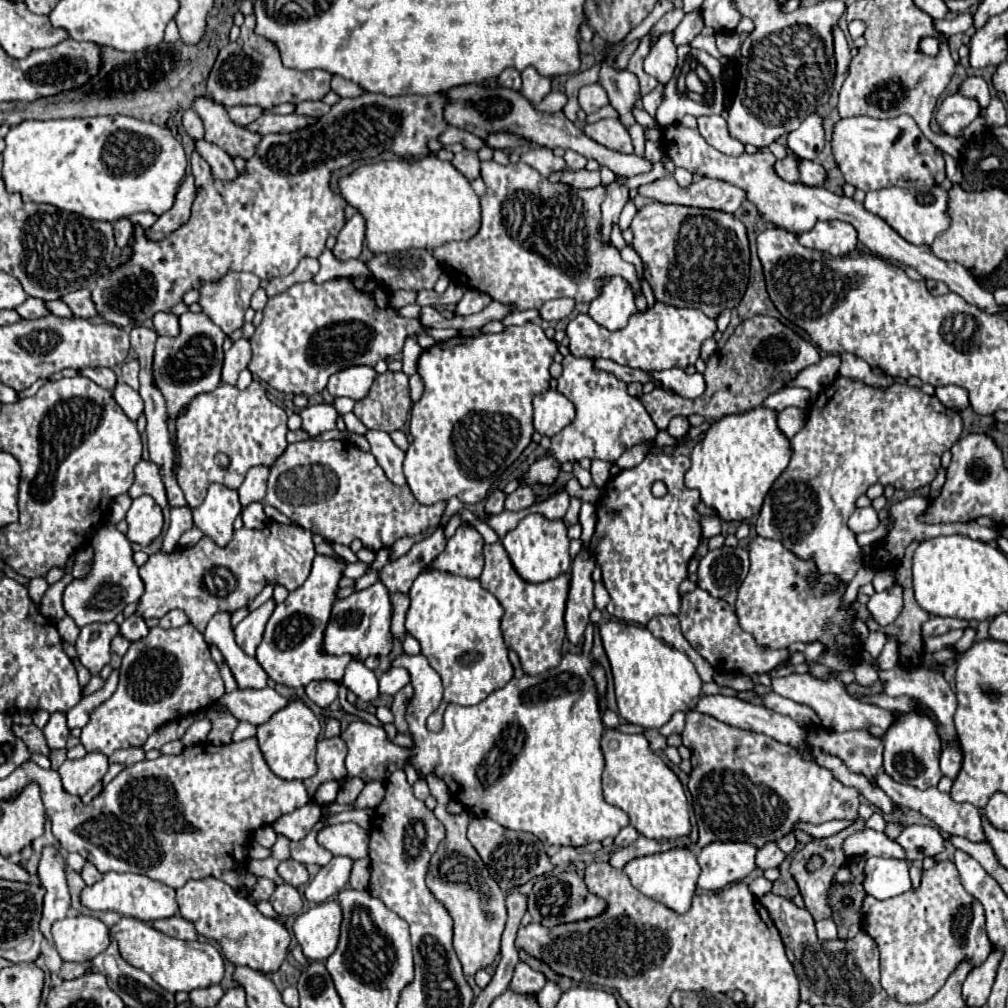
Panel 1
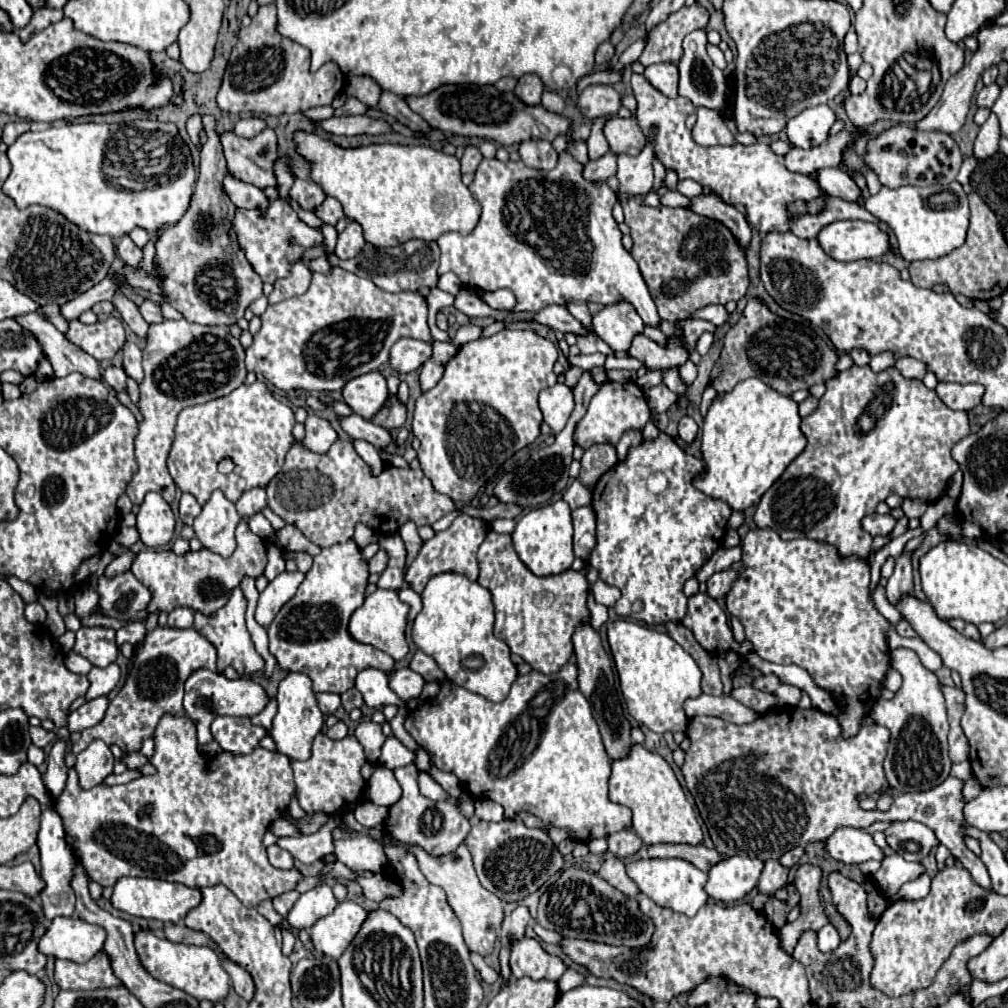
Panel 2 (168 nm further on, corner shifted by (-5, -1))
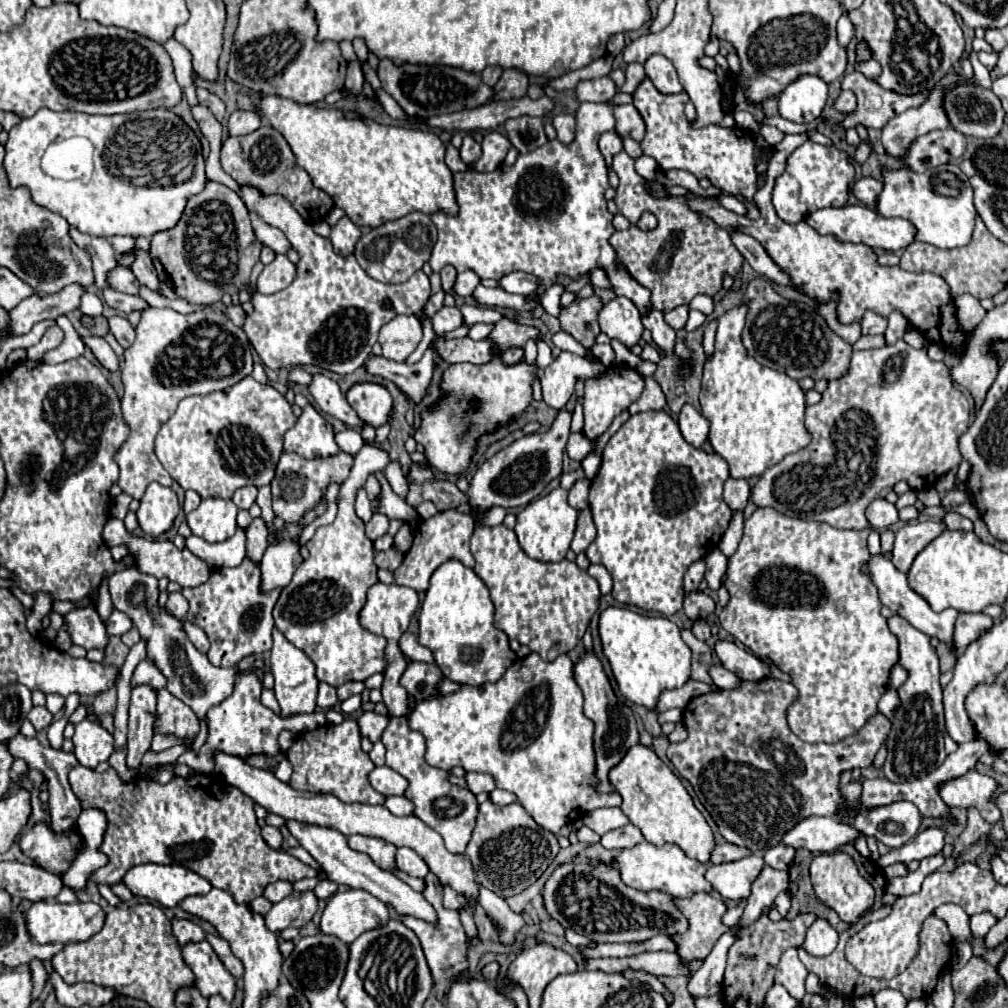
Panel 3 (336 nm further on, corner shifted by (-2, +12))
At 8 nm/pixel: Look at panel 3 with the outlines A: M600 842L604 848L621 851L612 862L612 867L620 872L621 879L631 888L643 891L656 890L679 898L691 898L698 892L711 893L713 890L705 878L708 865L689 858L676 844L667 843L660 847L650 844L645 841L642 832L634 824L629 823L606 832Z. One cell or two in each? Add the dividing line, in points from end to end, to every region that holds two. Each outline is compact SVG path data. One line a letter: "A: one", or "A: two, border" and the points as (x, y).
A: two, border (644, 841), (642, 840), (632, 847), (625, 847), (620, 850)

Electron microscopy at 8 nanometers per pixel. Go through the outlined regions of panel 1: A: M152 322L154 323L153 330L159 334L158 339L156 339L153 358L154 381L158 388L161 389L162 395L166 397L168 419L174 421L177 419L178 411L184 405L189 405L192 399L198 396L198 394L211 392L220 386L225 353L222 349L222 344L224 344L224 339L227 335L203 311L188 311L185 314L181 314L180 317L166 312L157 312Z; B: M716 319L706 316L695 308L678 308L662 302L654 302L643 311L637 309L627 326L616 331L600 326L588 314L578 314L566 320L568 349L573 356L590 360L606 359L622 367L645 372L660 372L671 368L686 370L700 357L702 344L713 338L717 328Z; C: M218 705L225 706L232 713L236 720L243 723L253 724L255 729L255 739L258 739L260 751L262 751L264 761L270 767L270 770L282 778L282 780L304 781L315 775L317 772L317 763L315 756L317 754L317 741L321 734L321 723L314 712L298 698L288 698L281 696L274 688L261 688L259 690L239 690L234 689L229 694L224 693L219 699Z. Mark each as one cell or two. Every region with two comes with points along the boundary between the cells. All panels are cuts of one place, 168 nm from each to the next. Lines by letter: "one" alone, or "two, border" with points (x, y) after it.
A: two, border (179, 317), (179, 333), (177, 335), (159, 335)
B: one
C: two, border (290, 700), (283, 708), (276, 711), (256, 728)

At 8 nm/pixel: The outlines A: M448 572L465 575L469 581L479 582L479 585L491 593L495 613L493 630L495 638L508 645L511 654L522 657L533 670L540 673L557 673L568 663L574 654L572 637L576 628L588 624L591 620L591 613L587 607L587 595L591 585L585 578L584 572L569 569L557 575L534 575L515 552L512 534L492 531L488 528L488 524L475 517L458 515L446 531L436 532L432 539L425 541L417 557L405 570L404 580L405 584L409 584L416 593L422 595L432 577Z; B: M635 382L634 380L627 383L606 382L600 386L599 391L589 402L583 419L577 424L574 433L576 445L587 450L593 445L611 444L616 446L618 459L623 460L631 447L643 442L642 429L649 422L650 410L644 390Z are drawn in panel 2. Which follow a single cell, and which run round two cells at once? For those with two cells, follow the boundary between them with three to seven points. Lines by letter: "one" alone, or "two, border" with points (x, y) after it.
A: two, border (489, 529), (476, 552), (478, 564), (477, 581)
B: two, border (641, 430), (629, 428), (618, 439), (616, 446)

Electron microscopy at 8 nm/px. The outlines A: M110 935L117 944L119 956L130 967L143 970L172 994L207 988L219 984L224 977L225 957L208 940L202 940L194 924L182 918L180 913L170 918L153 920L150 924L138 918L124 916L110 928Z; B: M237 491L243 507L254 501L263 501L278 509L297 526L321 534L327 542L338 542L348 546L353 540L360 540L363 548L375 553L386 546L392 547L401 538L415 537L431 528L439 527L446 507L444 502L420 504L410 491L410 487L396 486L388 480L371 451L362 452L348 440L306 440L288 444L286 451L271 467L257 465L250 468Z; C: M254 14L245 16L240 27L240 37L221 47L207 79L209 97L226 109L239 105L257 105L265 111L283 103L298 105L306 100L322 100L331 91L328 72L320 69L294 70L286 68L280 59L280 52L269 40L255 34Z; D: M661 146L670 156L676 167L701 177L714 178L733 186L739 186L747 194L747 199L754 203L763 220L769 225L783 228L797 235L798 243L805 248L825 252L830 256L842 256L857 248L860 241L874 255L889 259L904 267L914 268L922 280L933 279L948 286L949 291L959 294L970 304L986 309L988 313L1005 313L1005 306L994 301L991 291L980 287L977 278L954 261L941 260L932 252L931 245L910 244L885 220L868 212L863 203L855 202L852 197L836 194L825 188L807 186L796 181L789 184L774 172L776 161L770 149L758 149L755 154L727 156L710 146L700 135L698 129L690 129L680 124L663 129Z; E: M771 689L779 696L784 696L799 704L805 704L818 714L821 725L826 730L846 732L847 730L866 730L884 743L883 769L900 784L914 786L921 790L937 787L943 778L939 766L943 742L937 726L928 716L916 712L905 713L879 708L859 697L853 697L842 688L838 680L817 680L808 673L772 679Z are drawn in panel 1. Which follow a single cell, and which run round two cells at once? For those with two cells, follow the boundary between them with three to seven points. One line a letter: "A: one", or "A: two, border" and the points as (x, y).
A: two, border (149, 924), (173, 937), (186, 940), (199, 938)
B: two, border (271, 467), (267, 484), (263, 501)
C: one
D: two, border (797, 235), (809, 229), (817, 221), (840, 219), (846, 221), (855, 230), (858, 241)
E: two, border (897, 713), (895, 721), (882, 737)

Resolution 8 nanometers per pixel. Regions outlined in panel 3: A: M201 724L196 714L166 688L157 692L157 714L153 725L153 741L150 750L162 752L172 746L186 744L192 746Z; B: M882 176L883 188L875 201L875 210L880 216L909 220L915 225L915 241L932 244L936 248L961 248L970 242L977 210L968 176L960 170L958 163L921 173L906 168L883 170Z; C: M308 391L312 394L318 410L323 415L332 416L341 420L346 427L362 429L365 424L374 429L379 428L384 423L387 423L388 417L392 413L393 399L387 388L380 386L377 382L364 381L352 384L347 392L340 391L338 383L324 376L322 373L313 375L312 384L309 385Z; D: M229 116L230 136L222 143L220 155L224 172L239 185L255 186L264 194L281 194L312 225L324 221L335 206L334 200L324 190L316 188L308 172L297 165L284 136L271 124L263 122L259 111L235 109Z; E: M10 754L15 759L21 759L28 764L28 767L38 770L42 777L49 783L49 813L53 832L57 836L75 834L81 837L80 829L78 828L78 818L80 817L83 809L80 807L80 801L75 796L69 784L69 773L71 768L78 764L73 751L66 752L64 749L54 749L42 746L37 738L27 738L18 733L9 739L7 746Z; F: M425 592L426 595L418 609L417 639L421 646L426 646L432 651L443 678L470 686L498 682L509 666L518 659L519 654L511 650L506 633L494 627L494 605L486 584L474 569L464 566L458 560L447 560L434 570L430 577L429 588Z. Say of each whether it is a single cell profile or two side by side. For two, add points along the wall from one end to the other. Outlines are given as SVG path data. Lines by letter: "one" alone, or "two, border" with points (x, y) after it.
A: two, border (155, 733), (171, 734), (180, 738), (191, 738)
B: one
C: two, border (345, 393), (349, 405), (359, 419), (365, 423)
D: two, border (263, 123), (249, 133), (230, 135)
E: one
F: one

